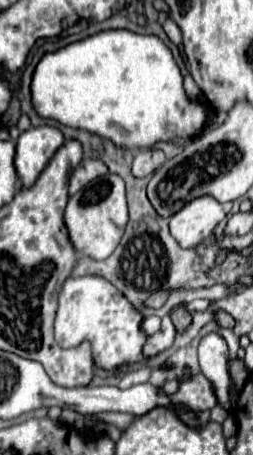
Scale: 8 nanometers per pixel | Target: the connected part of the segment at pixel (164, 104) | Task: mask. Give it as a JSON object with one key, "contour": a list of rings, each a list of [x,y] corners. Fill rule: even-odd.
{"contour":[[[104,30],[46,52],[32,74],[30,96],[40,118],[52,118],[64,126],[94,132],[122,148],[150,148],[160,140],[184,144],[204,130],[208,118],[208,106],[202,100],[190,100],[186,96],[182,74],[168,46],[158,36],[144,36],[130,30]]]}

